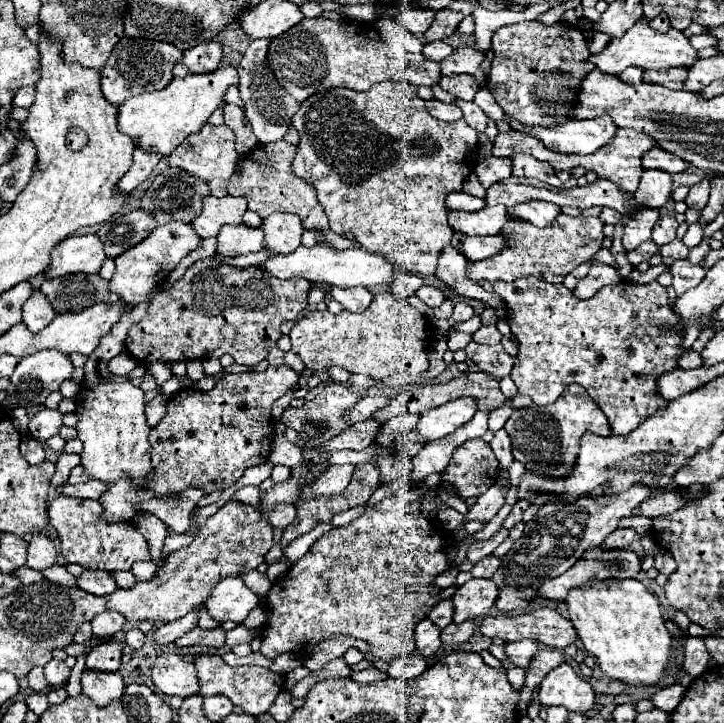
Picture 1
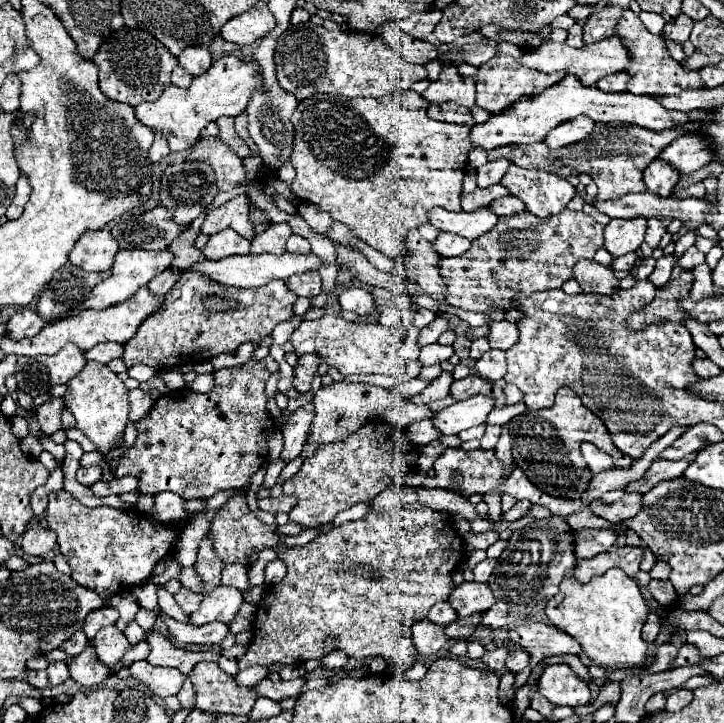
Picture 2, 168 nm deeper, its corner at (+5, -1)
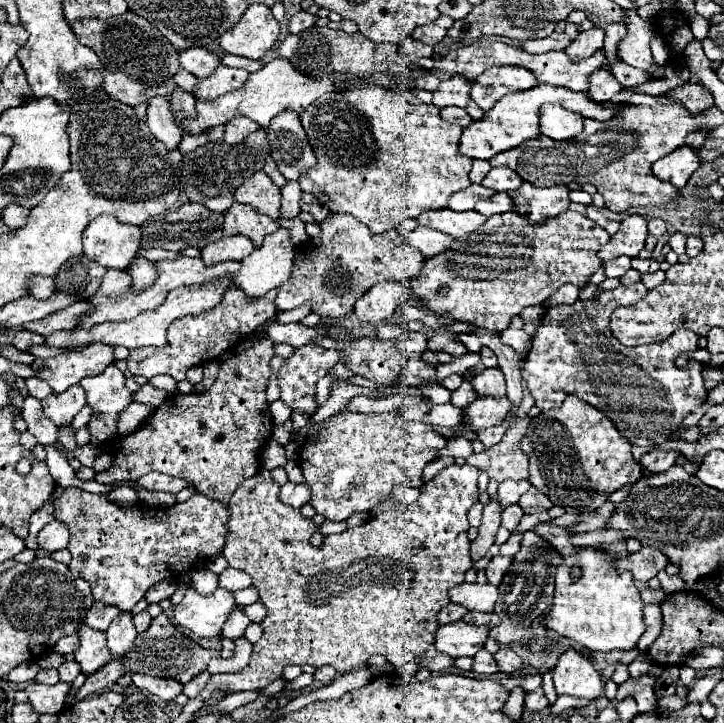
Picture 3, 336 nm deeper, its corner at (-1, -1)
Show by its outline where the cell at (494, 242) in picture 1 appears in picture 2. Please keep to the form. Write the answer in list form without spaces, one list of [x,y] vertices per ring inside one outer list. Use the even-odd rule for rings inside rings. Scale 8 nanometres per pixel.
[[[440,233],[440,237],[436,237],[432,241],[432,245],[440,257],[458,257],[466,249],[470,249],[470,241],[466,241],[464,237],[458,237],[454,233]]]

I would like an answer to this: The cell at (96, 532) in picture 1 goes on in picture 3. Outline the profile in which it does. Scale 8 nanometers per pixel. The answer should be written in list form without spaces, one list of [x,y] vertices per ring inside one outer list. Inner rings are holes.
[[[70,487],[54,499],[54,517],[70,529],[70,571],[90,583],[96,601],[130,611],[154,583],[180,579],[186,569],[196,569],[222,551],[228,507],[198,493],[172,507],[122,509],[104,495]]]

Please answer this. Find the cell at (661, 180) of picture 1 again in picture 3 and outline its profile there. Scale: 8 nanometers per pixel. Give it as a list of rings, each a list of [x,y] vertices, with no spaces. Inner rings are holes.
[[[684,145],[680,149],[672,151],[670,155],[658,159],[652,165],[652,173],[662,181],[672,183],[676,189],[682,189],[686,185],[686,181],[690,179],[690,175],[698,169],[698,165],[700,165],[700,161],[694,155],[692,147]]]

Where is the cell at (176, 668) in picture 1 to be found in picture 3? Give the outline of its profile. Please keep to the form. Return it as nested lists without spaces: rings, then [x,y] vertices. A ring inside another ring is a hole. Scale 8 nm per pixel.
[[[134,673],[132,683],[140,689],[146,689],[146,691],[158,695],[164,701],[172,701],[176,695],[182,693],[182,687],[184,687],[180,681],[172,681],[172,679],[164,679],[164,677],[150,677],[144,673]]]

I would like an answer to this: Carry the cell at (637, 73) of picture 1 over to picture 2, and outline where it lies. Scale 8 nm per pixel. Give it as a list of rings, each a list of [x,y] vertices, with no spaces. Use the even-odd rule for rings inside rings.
[[[614,73],[614,75],[606,75],[602,77],[600,81],[594,83],[596,89],[600,91],[606,91],[606,93],[622,93],[626,91],[626,85],[628,85],[628,73]]]

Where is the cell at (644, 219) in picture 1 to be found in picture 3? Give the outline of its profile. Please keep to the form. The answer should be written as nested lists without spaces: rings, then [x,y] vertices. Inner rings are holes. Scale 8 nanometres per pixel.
[[[628,215],[622,221],[618,233],[612,235],[610,243],[604,245],[598,251],[598,257],[602,261],[610,261],[610,259],[616,259],[620,255],[638,257],[638,253],[644,249],[646,237],[648,237],[646,217],[642,217],[642,215]]]

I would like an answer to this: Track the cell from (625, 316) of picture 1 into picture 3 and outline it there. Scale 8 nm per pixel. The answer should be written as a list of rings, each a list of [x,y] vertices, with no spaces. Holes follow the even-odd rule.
[[[644,283],[620,285],[612,291],[602,291],[590,301],[576,301],[572,305],[548,305],[540,327],[532,337],[532,349],[522,359],[522,379],[536,399],[538,409],[560,407],[568,393],[578,395],[590,403],[618,427],[618,431],[644,449],[654,449],[670,439],[684,417],[694,409],[706,405],[708,391],[704,389],[702,363],[688,359],[686,367],[676,365],[678,355],[698,351],[698,335],[678,329],[666,341],[624,347],[608,331],[608,321],[614,309],[634,305],[644,299],[648,289]]]

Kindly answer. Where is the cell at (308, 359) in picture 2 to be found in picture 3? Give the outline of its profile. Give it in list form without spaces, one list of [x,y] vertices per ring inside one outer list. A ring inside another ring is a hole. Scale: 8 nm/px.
[[[304,345],[284,361],[278,371],[278,385],[282,391],[282,399],[290,405],[290,409],[300,409],[308,415],[314,415],[316,381],[324,377],[328,369],[340,361],[340,357],[342,355],[336,349]]]

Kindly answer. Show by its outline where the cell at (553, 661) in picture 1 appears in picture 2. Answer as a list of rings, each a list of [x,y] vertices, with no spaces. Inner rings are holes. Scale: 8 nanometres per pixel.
[[[522,649],[510,651],[508,659],[506,659],[506,669],[512,671],[512,673],[520,673],[528,665],[528,661],[530,661],[530,657],[528,657],[526,651],[522,651]]]

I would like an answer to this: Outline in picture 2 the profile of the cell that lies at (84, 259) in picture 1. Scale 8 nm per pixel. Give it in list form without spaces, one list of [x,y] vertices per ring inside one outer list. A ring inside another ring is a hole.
[[[108,229],[86,231],[70,253],[70,261],[80,269],[102,273],[112,269],[114,255],[118,253],[118,249],[118,241]]]

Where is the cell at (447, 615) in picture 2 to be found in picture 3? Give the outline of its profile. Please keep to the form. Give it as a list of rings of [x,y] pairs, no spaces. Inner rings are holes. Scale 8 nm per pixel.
[[[448,603],[444,605],[444,609],[440,609],[438,613],[438,623],[454,623],[454,621],[460,621],[462,617],[466,615],[466,609],[460,607],[460,605],[454,605],[454,603]]]

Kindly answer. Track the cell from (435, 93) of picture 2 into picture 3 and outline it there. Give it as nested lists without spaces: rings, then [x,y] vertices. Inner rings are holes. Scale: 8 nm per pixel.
[[[452,75],[448,81],[444,81],[432,95],[434,95],[434,105],[436,107],[448,107],[448,105],[456,105],[456,107],[466,107],[470,101],[470,87],[472,81],[464,79],[462,75]]]

